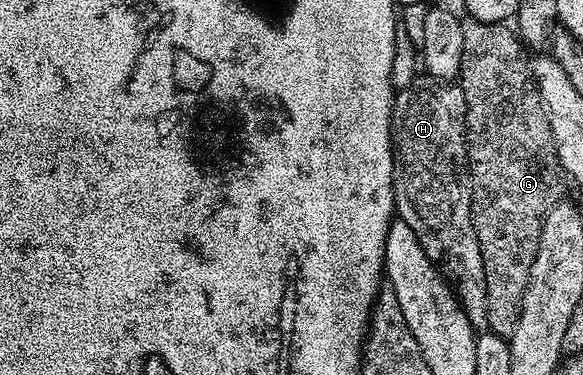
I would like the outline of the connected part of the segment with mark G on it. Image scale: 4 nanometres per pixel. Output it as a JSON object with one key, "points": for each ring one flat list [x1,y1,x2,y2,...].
{"points":[[464,18,461,19,460,24,462,26,462,66,460,67,458,83,461,92,466,98,467,114,465,116,465,123,466,141,468,144,468,168,472,185,472,225,474,226,474,234,478,238,478,246,482,250,482,266,486,270,487,331,505,338,510,338,514,334,514,330,518,330,518,318,520,317,522,298,524,297,526,286,530,282,530,270,534,266,536,251,540,249,540,235,542,234,544,219,546,218,546,214,550,214,552,207,560,203,562,197,565,195,564,180,566,181,566,173,556,153,556,147,552,141,550,122,548,121,548,112,544,109,544,103,536,85,536,77,532,75,532,66,529,57,527,55,524,57,526,48,520,37,511,27,508,29,509,25,504,22,491,24,490,22]]}

